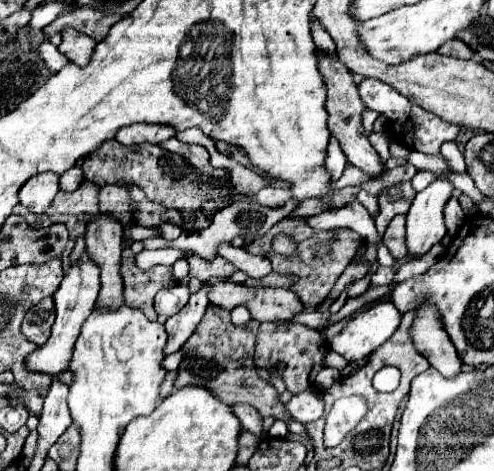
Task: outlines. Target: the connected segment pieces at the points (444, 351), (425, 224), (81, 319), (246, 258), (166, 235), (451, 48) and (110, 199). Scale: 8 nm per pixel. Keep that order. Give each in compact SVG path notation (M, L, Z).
M425 305L425 309L417 309L411 337L417 343L417 349L443 377L451 379L461 373L463 361L459 359L457 349L449 341L449 335L441 329L441 321L437 321L435 309L429 309L429 305Z
M411 151L411 157L407 161L411 165L419 167L419 169L435 173L433 183L427 185L421 193L417 193L417 197L413 199L413 205L407 213L407 249L415 257L419 257L419 255L427 253L435 243L439 243L447 235L447 229L445 229L445 223L443 223L443 209L445 209L445 205L447 205L447 201L451 199L451 193L453 193L453 183L449 179L449 175L453 171L451 171L447 159L441 153L439 155L427 155L427 153L419 153L419 151Z
M83 253L81 259L75 265L71 265L71 269L65 273L57 293L53 295L57 319L55 319L55 325L51 329L51 337L49 337L45 347L39 347L35 353L31 353L27 357L27 361L25 361L27 369L37 371L37 373L49 373L49 375L57 375L57 373L67 369L73 345L75 345L75 341L79 337L79 331L81 331L83 323L87 321L87 317L91 315L91 311L95 309L99 287L101 287L101 283L99 283L99 269L97 269L97 265L93 265L89 255Z
M221 245L221 257L225 257L227 261L231 261L237 269L245 271L249 277L259 279L271 273L271 261L263 255L251 255L247 253L243 247L233 247L229 245Z
M171 221L161 223L161 225L157 227L157 231L159 231L159 235L161 235L163 239L177 239L177 237L181 235L181 227L175 225L175 223L171 223Z
M459 39L447 41L447 43L443 45L443 53L445 53L445 55L459 57L459 59L471 59L471 57L473 57L473 49L469 49L469 45L465 45L465 43L459 41Z
M107 185L99 189L99 211L115 211L119 213L119 221L125 225L133 221L131 209L129 209L129 197L125 193L125 187Z

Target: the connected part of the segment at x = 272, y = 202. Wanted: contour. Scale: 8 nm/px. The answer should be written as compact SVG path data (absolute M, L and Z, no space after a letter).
M263 187L257 195L255 201L265 205L265 207L279 207L291 199L291 189L289 187Z

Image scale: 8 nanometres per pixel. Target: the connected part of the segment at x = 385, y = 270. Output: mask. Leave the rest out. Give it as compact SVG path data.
M379 267L379 269L373 273L371 283L373 283L373 285L389 285L389 283L393 283L395 273L397 273L397 269L393 269L393 267Z

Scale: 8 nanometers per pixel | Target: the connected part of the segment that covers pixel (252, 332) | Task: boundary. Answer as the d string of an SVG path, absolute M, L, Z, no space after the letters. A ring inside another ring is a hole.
M209 305L209 313L205 313L205 317L201 319L201 325L197 325L193 337L189 337L189 341L183 345L185 357L179 365L179 375L177 375L175 387L179 389L183 385L205 385L205 387L213 389L229 405L249 403L263 417L271 415L275 419L283 419L289 427L289 433L301 435L313 445L313 439L309 437L309 433L305 429L305 423L293 421L289 411L285 409L285 405L279 401L279 395L275 393L275 389L257 375L255 363L253 363L257 329L259 329L257 321L251 321L245 327L235 327L231 323L231 317L229 317L227 309Z

